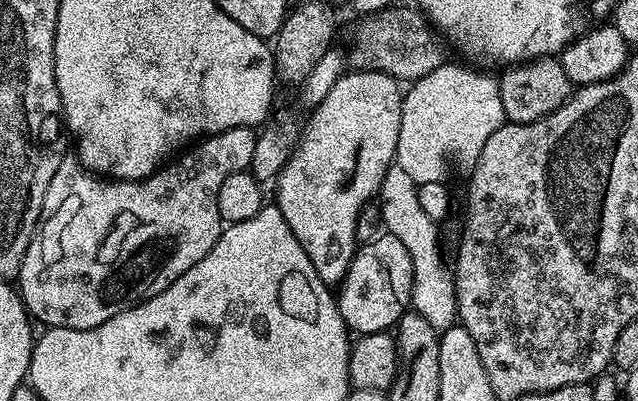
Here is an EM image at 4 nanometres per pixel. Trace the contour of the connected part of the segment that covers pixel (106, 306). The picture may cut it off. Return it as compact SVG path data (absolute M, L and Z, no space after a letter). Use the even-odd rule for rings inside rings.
M245 125L233 127L224 133L213 133L209 137L202 138L198 144L188 148L178 159L172 160L166 167L160 168L150 177L143 178L142 181L108 179L85 168L74 156L64 156L62 163L57 167L57 175L53 175L53 183L49 183L49 191L45 191L45 203L43 204L43 215L39 227L35 230L35 237L25 251L23 262L17 274L19 296L22 297L23 304L27 306L28 314L36 322L44 321L44 326L53 329L57 327L92 329L109 319L113 319L113 315L121 315L121 311L129 311L141 302L148 301L153 295L165 291L165 287L169 287L177 278L185 275L185 271L189 271L189 267L193 267L198 261L205 259L205 255L209 255L213 243L217 243L217 239L225 228L221 215L217 211L217 191L221 191L221 183L225 183L225 179L229 179L229 175L242 173L252 168L251 165L255 161L256 140L256 130Z

